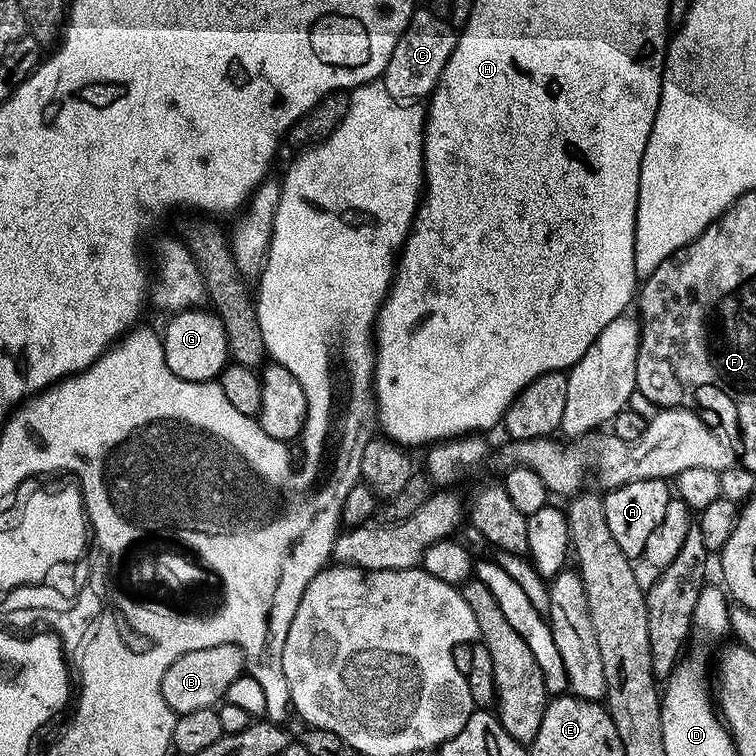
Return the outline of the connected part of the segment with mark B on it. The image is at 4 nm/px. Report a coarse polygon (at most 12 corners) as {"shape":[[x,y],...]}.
{"shape":[[233,644],[190,650],[166,670],[177,714],[216,708],[245,675]]}

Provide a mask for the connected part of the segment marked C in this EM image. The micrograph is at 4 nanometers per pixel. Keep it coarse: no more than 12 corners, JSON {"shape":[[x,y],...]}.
{"shape":[[413,12],[382,73],[399,104],[424,102],[456,45],[447,19]]}

